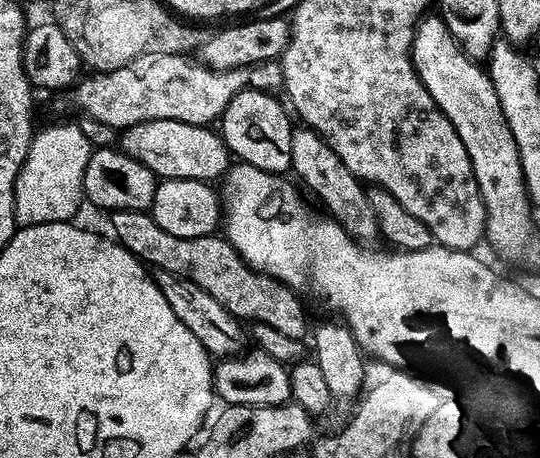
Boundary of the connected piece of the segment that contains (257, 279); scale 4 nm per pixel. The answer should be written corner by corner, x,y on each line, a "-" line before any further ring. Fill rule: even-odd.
122,210
111,213
110,219
111,235
123,248
133,252
145,265
152,267
153,264
153,269
172,272
194,282
194,286
202,286
210,298
222,302
242,322
266,322
266,326
274,326
274,330
295,340
304,340
309,335
310,323
303,302
296,297
299,295
282,282
254,270
223,235
178,238
166,234
147,211

